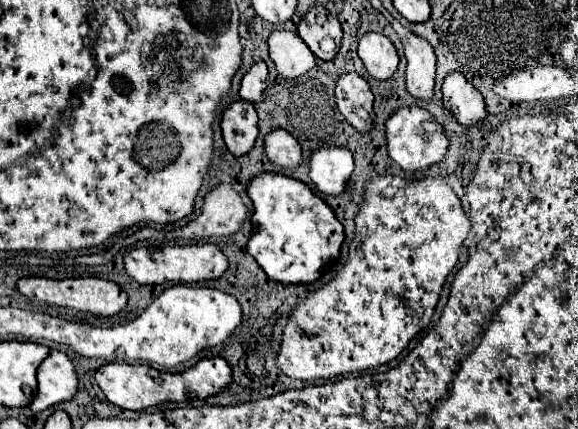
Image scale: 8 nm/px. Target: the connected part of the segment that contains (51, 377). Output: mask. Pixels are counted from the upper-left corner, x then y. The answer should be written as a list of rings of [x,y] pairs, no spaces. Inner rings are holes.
[[[51,349],[41,361],[41,367],[37,369],[37,381],[37,393],[29,403],[29,409],[35,413],[69,401],[77,393],[75,367],[65,353],[55,349]]]

